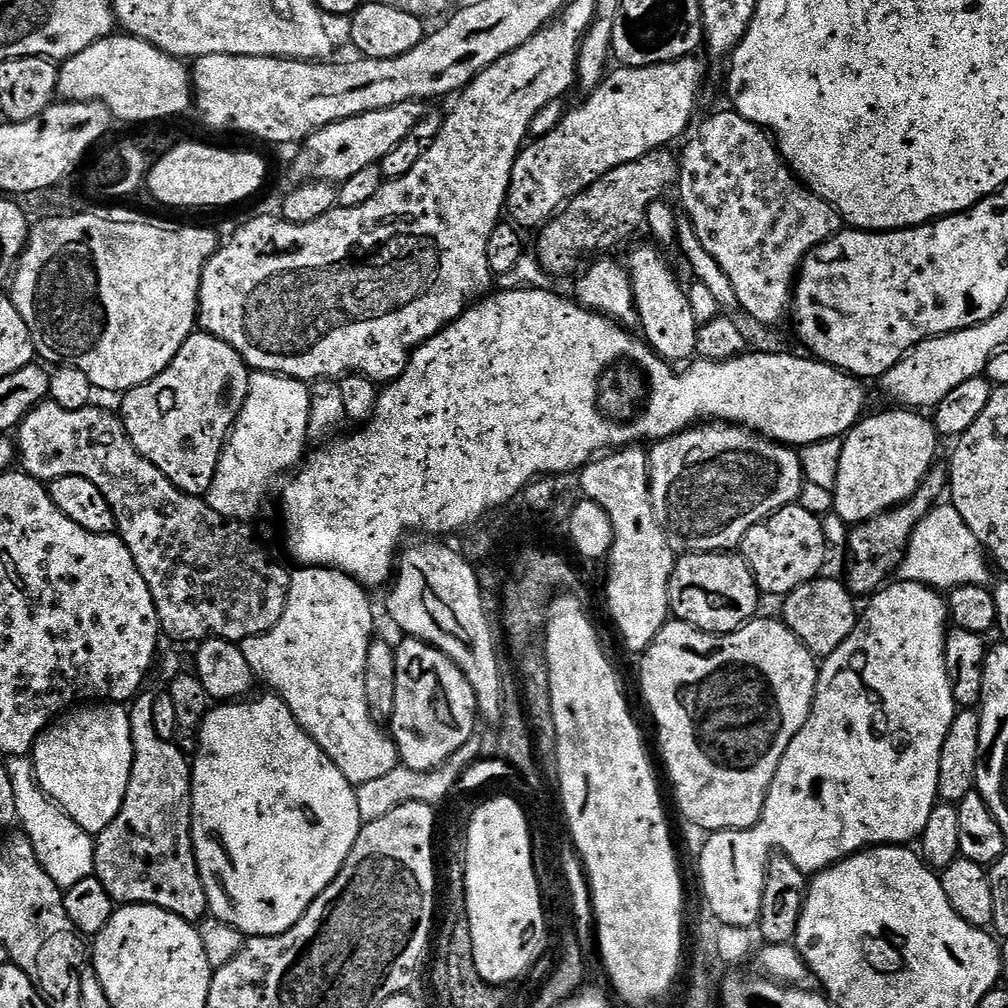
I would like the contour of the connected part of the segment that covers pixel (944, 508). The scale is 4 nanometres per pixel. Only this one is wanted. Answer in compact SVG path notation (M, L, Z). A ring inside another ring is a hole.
M944 502L933 508L922 522L918 522L908 539L908 550L900 563L898 576L900 580L926 584L929 588L951 590L967 584L991 585L994 580L992 572L994 568L984 547L978 538L974 538L970 526L962 522L962 514L958 514L951 503Z

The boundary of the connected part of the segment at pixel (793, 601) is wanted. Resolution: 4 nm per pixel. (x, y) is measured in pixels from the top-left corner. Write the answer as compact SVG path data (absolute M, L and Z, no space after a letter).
M817 578L806 582L788 593L782 600L782 604L784 604L783 623L788 625L788 629L817 658L834 654L834 650L838 650L838 646L842 646L842 642L846 642L846 638L850 638L858 619L857 601L848 591L843 579L824 579Z

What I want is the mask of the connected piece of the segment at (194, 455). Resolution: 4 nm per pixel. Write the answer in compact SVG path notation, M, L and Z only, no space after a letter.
M197 330L158 378L123 393L118 415L132 444L181 492L207 497L220 455L248 393L250 369L226 342Z

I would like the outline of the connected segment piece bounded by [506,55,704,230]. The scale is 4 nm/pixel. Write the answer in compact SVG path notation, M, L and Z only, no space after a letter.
M690 55L669 64L655 64L645 68L620 66L617 72L609 71L601 84L583 97L584 104L578 105L573 112L572 109L565 111L556 129L550 130L540 139L533 139L516 157L512 181L508 187L507 215L521 229L539 229L582 189L598 182L602 174L623 164L641 160L648 152L671 145L671 140L678 139L684 131L687 133L688 123L696 112L696 99L700 96L700 79L704 76L704 68L696 59L695 55Z

